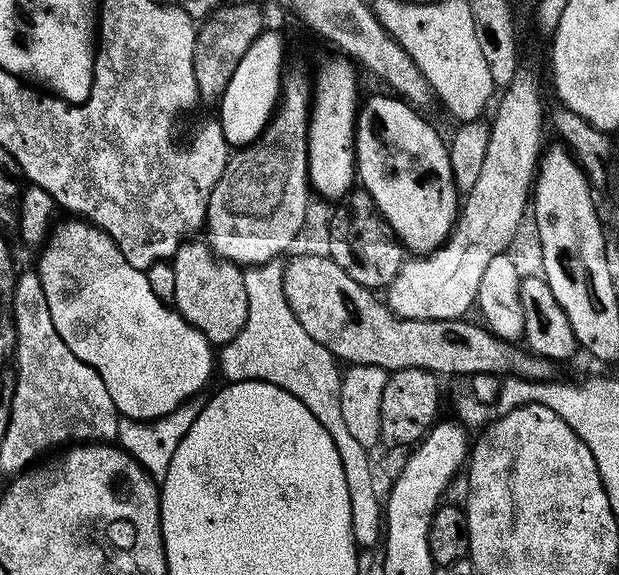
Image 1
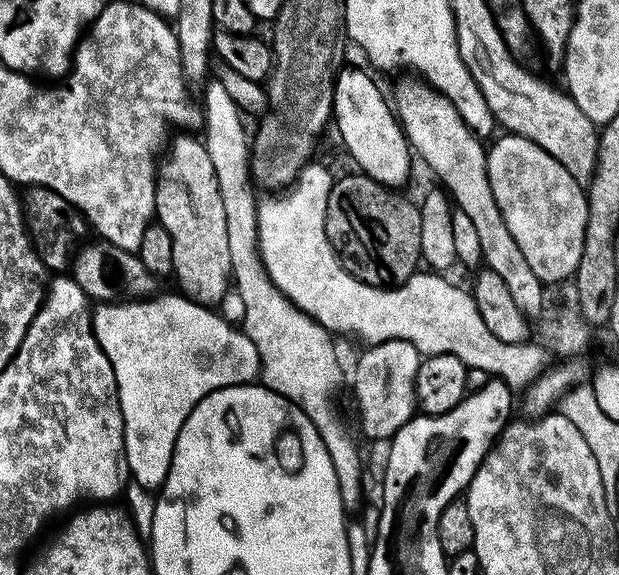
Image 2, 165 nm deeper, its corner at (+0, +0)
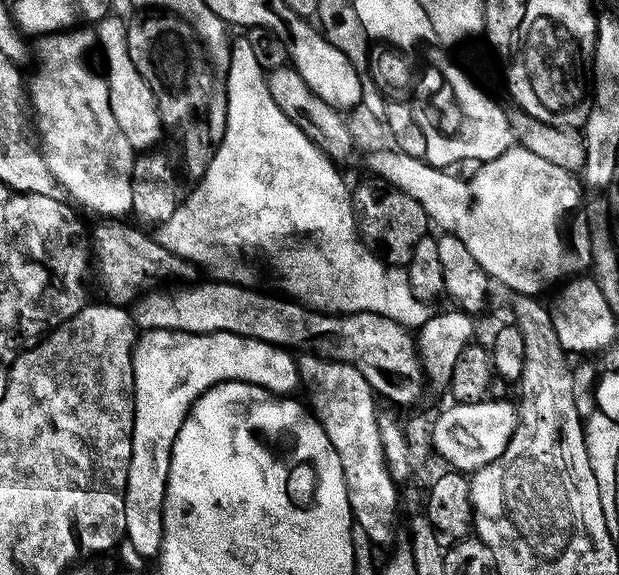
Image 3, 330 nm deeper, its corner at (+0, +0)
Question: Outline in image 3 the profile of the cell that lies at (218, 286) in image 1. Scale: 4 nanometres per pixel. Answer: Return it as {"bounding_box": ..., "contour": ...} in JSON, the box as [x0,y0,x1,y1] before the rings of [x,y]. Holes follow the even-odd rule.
{"bounding_box":[94,14,162,150],"contour":[[[109,14],[104,16],[94,28],[98,52],[104,55],[104,68],[108,81],[108,97],[110,111],[114,114],[114,122],[118,122],[118,130],[122,130],[122,138],[126,138],[128,147],[133,150],[152,150],[160,140],[162,125],[160,111],[156,106],[148,83],[138,74],[134,62],[130,62],[130,46],[128,45],[128,25],[125,17]]]}

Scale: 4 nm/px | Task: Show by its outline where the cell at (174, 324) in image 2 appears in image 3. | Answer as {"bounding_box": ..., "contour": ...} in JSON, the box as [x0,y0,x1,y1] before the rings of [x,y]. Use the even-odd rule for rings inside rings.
{"bounding_box":[124,328,300,558],"contour":[[[150,328],[141,331],[132,348],[132,369],[134,370],[134,430],[130,450],[130,470],[124,495],[124,534],[126,542],[138,550],[143,558],[159,557],[164,533],[164,495],[170,474],[172,447],[178,438],[178,430],[188,416],[196,399],[203,392],[224,384],[227,380],[237,380],[243,384],[253,384],[273,394],[292,394],[300,384],[300,372],[296,369],[297,357],[289,349],[275,348],[254,338],[238,334],[215,332],[214,334],[186,334]]]}

